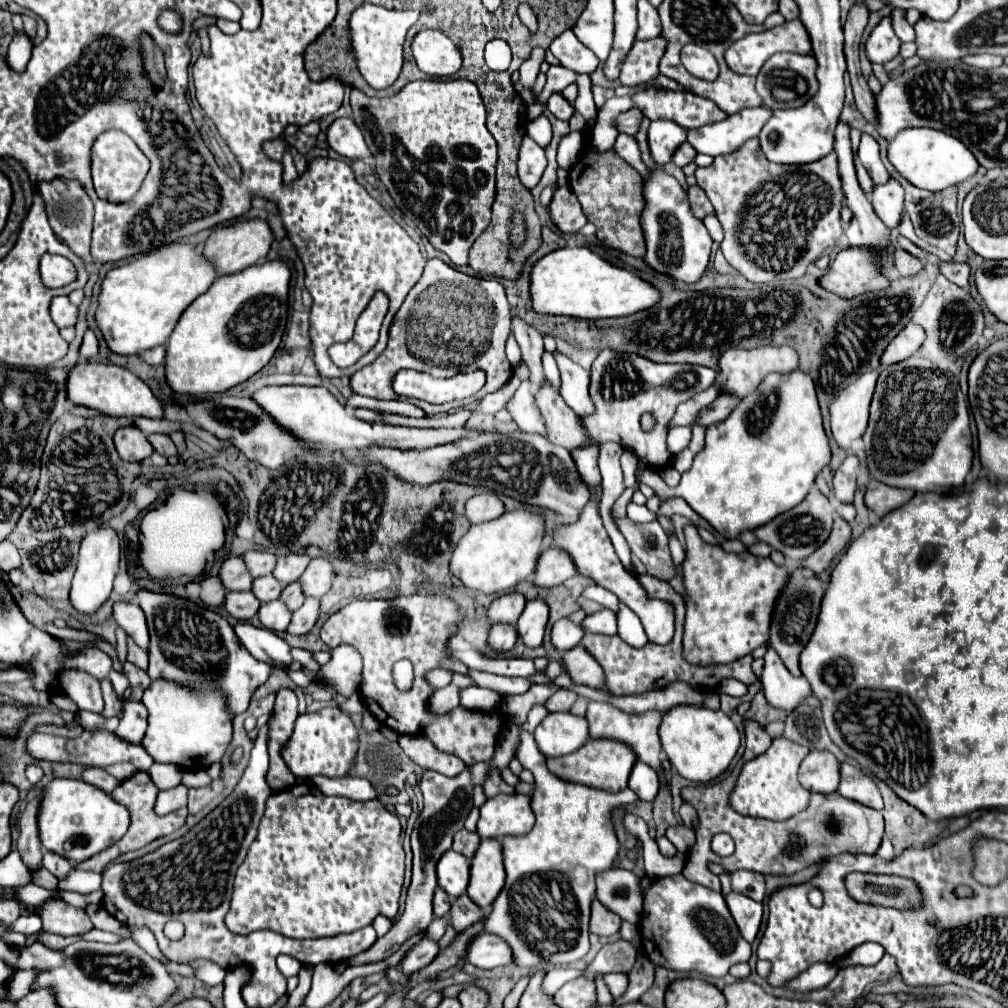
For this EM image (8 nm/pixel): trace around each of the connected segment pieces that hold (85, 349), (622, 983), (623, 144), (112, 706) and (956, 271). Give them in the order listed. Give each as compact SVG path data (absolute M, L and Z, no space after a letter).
M87 330L85 336L83 336L83 344L79 348L79 358L81 360L87 360L87 358L93 358L97 354L97 338L95 338L95 332L93 330Z
M605 974L603 980L605 980L609 992L613 994L613 998L621 998L627 990L627 984L629 984L627 974Z
M619 134L617 136L617 142L615 142L615 150L617 154L623 158L623 160L629 160L629 164L633 164L643 178L649 176L649 168L643 164L641 160L641 150L639 150L639 144L635 140L635 136L629 136L629 134Z
M104 679L100 684L101 690L103 690L103 698L105 698L105 712L103 712L103 716L119 715L121 712L121 700L115 696L111 682L108 679Z
M939 260L937 264L941 268L941 274L949 276L951 282L965 286L965 288L969 286L969 274L971 274L969 264L965 264L965 262L943 262L943 260Z

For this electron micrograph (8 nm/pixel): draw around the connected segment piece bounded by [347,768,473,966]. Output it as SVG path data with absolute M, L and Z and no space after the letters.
M469 768L463 770L459 776L455 778L445 778L433 770L425 770L421 784L419 784L421 792L423 792L423 810L419 814L419 820L415 822L415 830L411 834L411 846L413 846L413 880L411 886L407 890L407 902L405 902L405 912L401 914L399 920L395 920L393 928L379 938L369 950L353 956L347 960L347 966L361 966L361 964L373 964L379 960L389 958L391 954L395 954L399 950L399 946L413 934L427 930L427 926L433 920L433 910L431 910L431 900L433 900L433 892L437 888L437 876L435 876L435 866L437 860L441 858L443 852L447 852L451 848L451 840L453 834L457 830L463 828L463 822L469 814L469 810L473 808L473 782L471 782L471 772Z

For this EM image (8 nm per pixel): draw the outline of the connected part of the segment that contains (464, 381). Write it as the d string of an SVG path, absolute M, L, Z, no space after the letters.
M401 370L393 376L393 390L407 398L425 400L431 404L443 404L453 400L465 400L479 392L485 384L485 372L473 370L451 378L435 378L427 372Z

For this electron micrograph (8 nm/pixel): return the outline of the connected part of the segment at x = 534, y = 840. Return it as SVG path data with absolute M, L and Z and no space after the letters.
M521 732L521 746L515 754L523 768L531 770L535 776L535 794L531 798L531 808L535 814L535 826L525 836L505 836L503 844L503 864L507 880L491 912L485 916L485 930L489 934L501 936L511 952L513 964L519 968L553 968L559 964L569 964L581 960L589 952L589 906L595 898L595 876L607 872L619 852L619 840L611 826L611 810L625 802L635 802L637 794L627 788L609 796L609 792L597 792L597 788L585 788L581 784L565 784L557 780L547 770L545 758L537 750L533 734Z

